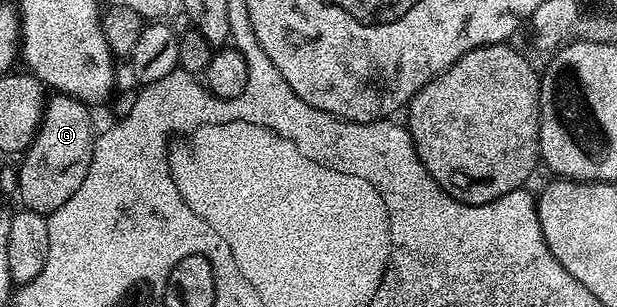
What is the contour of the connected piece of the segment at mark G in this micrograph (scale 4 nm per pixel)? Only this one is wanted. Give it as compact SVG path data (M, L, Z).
M53 95L46 100L37 136L20 158L21 169L16 170L17 193L24 208L48 215L79 191L83 179L87 179L87 167L91 167L95 140L93 117L89 113L92 113L90 106L77 97Z

